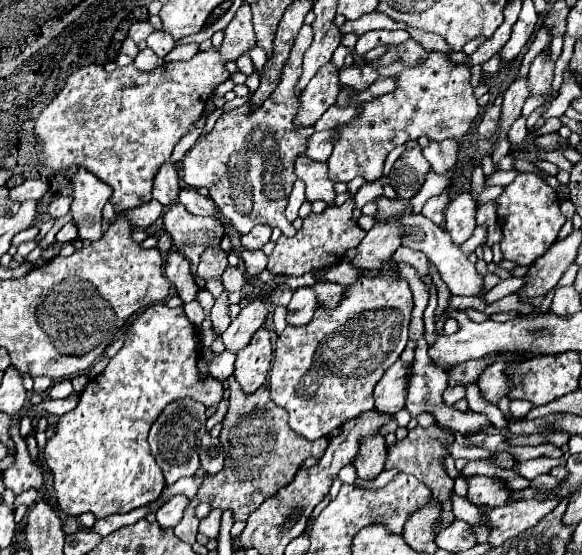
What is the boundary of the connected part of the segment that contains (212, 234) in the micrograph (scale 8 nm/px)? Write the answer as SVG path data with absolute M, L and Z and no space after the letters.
M173 203L163 215L167 233L173 239L173 249L185 255L191 261L191 267L197 267L201 253L207 247L219 247L225 237L225 225L217 217L193 215L181 203Z

